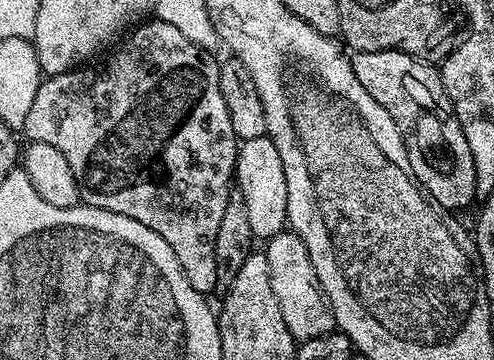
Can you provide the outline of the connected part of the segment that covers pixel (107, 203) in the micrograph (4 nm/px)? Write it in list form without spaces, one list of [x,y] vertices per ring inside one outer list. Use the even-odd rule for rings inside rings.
[[[150,18],[139,23],[121,43],[109,53],[111,56],[107,60],[99,59],[89,66],[79,66],[71,69],[70,72],[46,76],[42,85],[36,90],[36,98],[32,101],[32,110],[28,110],[24,132],[27,132],[27,137],[30,140],[48,142],[48,146],[56,146],[56,150],[60,150],[60,154],[64,154],[64,158],[68,158],[68,166],[72,166],[72,174],[78,180],[78,191],[83,205],[124,214],[128,218],[148,226],[148,230],[156,230],[156,234],[160,234],[160,238],[164,238],[164,242],[168,242],[168,246],[172,246],[190,285],[198,292],[210,294],[210,291],[215,291],[218,288],[216,234],[224,215],[224,206],[228,206],[232,181],[236,176],[240,143],[232,128],[232,118],[220,88],[222,69],[219,57],[213,52],[205,52],[200,46],[196,46],[191,40],[184,38],[184,34],[180,34],[180,30],[176,30],[176,26],[157,18]]]

